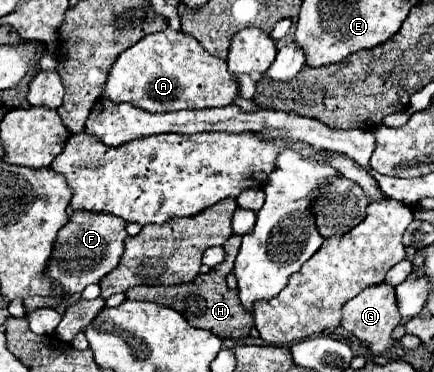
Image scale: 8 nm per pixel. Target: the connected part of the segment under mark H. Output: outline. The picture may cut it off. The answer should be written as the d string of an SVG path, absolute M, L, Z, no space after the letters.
M233 234L223 246L225 254L227 254L223 264L219 264L209 274L199 274L195 278L195 282L179 284L179 286L135 286L135 288L129 288L125 292L125 296L129 300L147 300L147 302L169 306L169 308L177 310L181 316L185 316L189 326L209 330L209 332L213 332L219 338L235 338L235 340L239 340L243 336L249 336L249 332L253 328L253 318L251 318L249 312L245 312L245 308L241 308L241 300L237 296L237 290L229 290L227 284L225 284L225 276L233 268L233 262L235 262L239 246L241 246L241 236Z

